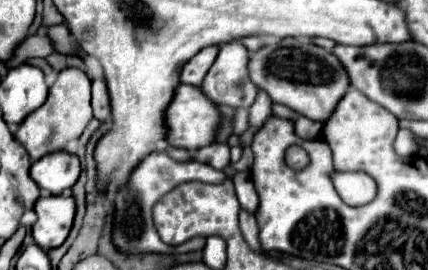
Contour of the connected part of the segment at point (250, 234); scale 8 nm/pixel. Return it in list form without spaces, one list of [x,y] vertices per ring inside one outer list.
[[[240,210],[240,230],[242,230],[246,242],[250,244],[250,248],[256,250],[256,252],[262,252],[260,246],[258,246],[258,226],[256,226],[254,214],[250,214],[246,210]]]

